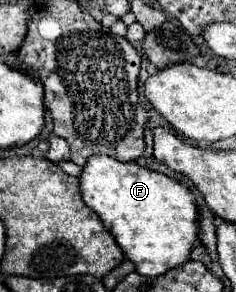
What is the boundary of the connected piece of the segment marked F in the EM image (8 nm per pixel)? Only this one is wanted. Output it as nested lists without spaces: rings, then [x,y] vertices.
[[[96,154],[88,158],[84,166],[84,172],[80,176],[80,190],[82,190],[82,200],[86,202],[86,206],[90,206],[100,216],[102,224],[112,232],[118,246],[124,250],[126,258],[136,264],[138,274],[162,276],[168,270],[190,260],[190,252],[198,240],[200,224],[198,224],[198,208],[196,208],[194,194],[186,184],[166,174],[158,174],[148,168],[142,168],[136,162],[124,164],[110,156]]]

